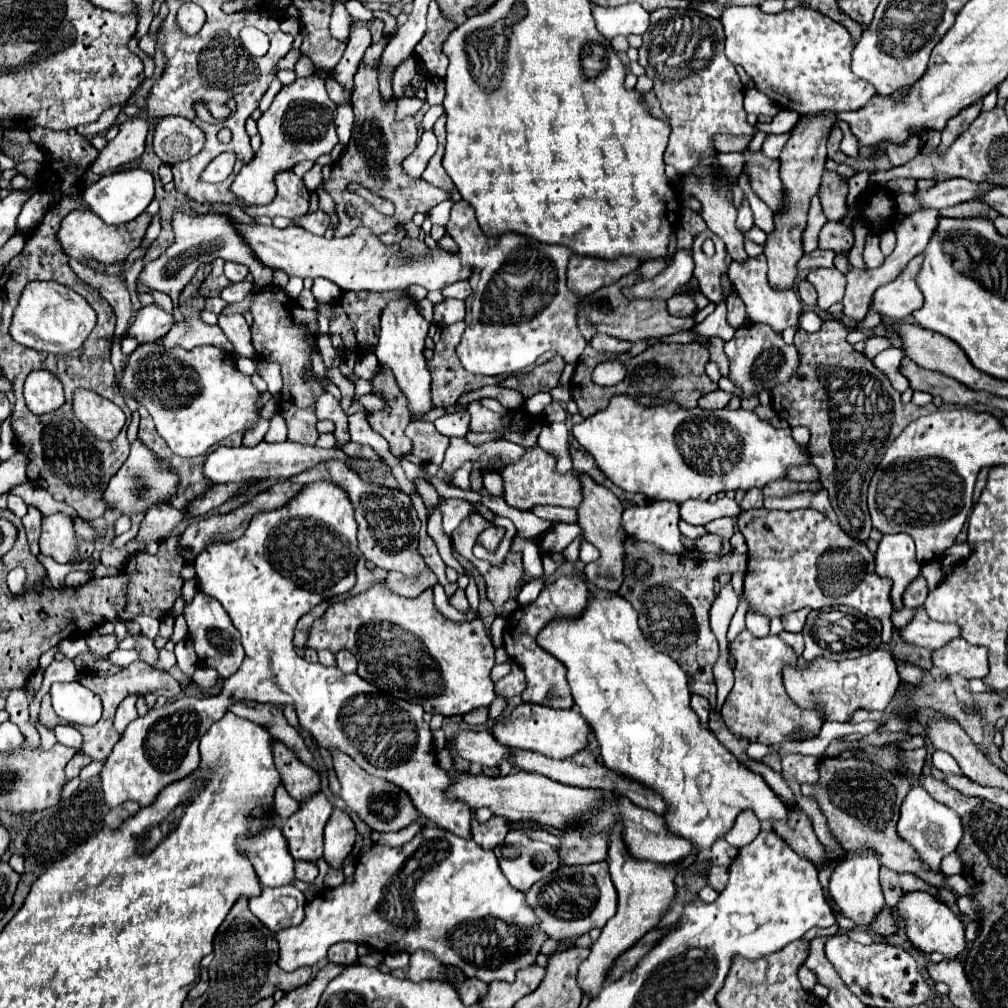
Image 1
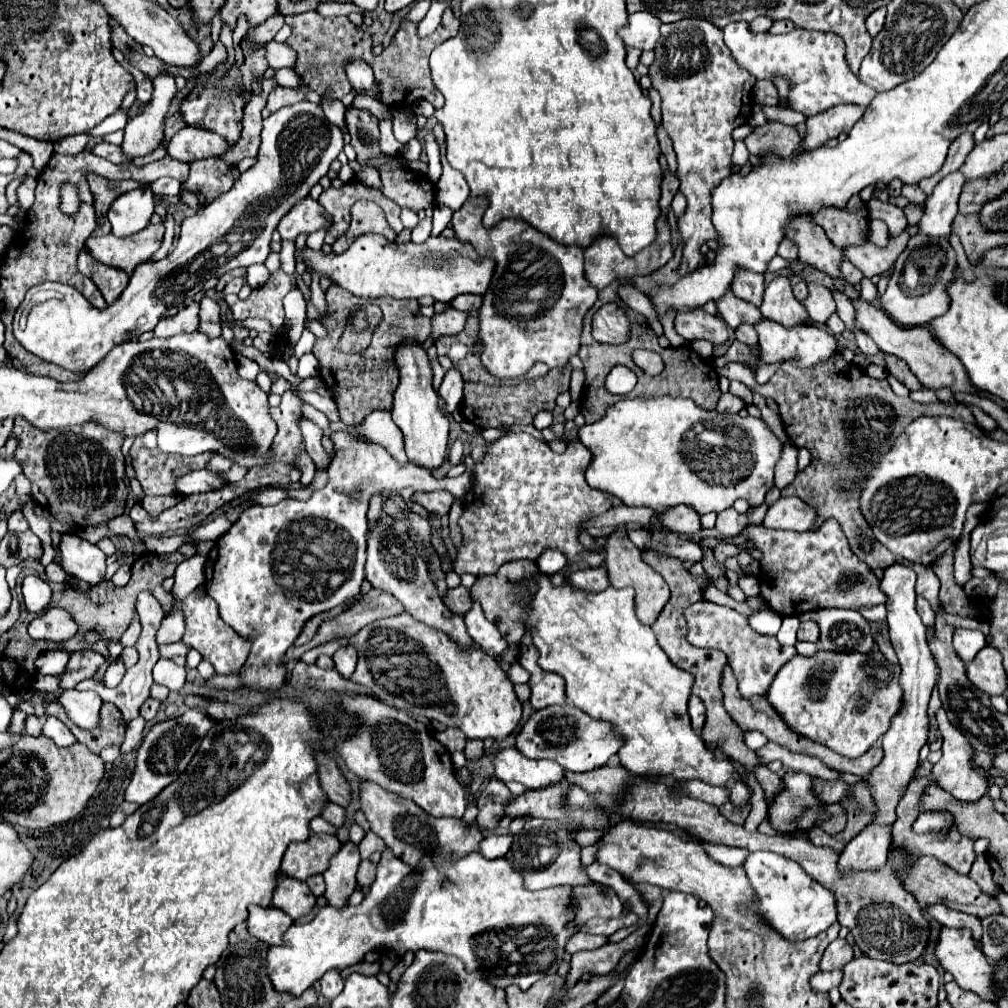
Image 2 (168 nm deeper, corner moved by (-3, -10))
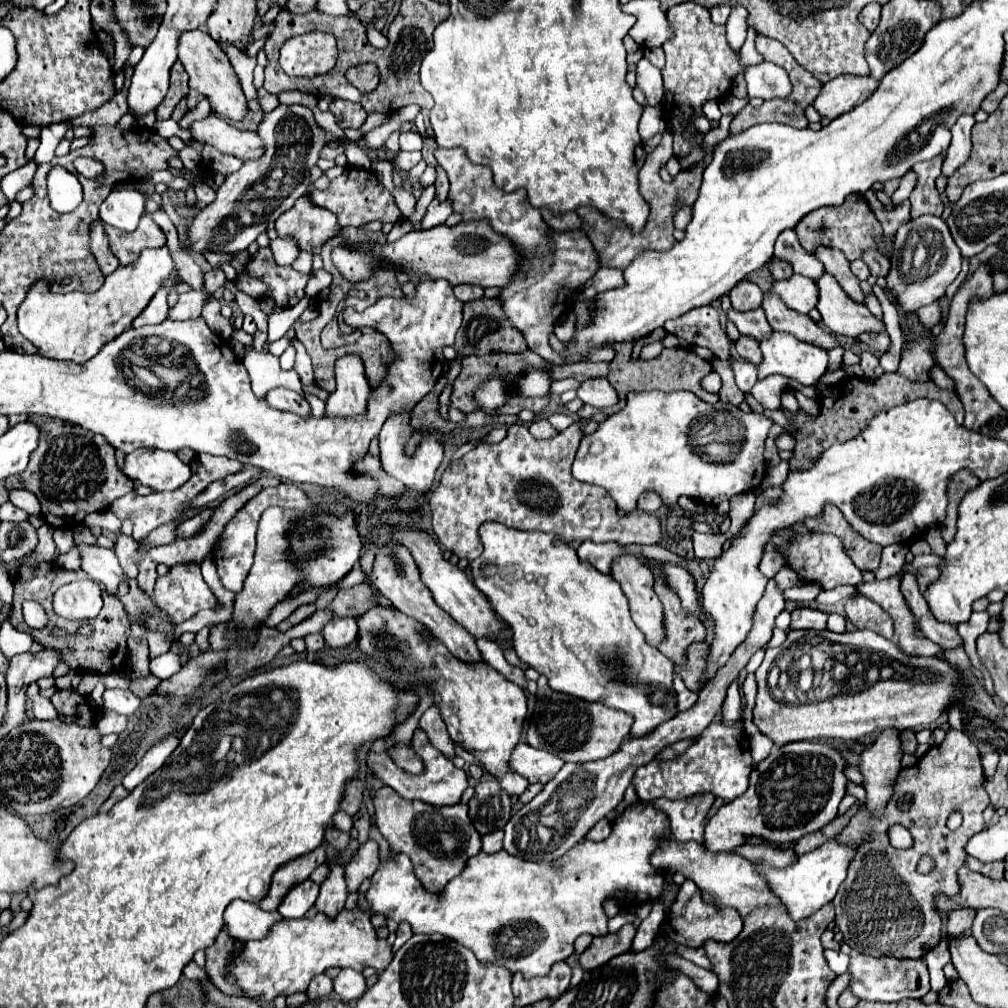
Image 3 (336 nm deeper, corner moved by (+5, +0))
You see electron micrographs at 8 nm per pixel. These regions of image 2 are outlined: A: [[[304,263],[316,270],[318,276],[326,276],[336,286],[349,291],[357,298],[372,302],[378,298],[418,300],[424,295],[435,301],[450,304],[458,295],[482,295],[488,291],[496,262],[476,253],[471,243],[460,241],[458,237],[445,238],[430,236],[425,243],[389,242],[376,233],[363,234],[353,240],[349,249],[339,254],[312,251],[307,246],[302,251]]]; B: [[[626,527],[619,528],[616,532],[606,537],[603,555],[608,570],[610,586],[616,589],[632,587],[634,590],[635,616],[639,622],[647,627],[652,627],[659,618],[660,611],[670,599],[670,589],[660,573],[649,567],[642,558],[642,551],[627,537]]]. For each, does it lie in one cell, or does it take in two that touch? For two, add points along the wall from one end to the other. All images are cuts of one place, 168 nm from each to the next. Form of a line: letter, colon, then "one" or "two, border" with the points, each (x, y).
A: one
B: one

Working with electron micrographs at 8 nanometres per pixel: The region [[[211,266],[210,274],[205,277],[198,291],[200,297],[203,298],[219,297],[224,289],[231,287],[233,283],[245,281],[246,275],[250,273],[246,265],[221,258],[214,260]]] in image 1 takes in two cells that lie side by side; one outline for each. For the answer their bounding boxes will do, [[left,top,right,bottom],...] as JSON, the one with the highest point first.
[[198,258,233,298],[223,261,250,283]]

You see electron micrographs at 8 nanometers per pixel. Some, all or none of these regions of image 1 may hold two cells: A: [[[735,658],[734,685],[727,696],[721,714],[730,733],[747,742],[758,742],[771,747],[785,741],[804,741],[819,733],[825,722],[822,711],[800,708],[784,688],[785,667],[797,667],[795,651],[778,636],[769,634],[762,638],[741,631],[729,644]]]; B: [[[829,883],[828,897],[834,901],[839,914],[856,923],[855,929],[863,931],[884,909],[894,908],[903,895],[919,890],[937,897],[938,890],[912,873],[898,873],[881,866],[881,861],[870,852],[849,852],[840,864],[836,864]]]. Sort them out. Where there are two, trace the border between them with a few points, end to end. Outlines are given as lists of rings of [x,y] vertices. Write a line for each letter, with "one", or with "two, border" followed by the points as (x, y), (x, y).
A: one
B: two, border (880, 865), (878, 879), (887, 907)

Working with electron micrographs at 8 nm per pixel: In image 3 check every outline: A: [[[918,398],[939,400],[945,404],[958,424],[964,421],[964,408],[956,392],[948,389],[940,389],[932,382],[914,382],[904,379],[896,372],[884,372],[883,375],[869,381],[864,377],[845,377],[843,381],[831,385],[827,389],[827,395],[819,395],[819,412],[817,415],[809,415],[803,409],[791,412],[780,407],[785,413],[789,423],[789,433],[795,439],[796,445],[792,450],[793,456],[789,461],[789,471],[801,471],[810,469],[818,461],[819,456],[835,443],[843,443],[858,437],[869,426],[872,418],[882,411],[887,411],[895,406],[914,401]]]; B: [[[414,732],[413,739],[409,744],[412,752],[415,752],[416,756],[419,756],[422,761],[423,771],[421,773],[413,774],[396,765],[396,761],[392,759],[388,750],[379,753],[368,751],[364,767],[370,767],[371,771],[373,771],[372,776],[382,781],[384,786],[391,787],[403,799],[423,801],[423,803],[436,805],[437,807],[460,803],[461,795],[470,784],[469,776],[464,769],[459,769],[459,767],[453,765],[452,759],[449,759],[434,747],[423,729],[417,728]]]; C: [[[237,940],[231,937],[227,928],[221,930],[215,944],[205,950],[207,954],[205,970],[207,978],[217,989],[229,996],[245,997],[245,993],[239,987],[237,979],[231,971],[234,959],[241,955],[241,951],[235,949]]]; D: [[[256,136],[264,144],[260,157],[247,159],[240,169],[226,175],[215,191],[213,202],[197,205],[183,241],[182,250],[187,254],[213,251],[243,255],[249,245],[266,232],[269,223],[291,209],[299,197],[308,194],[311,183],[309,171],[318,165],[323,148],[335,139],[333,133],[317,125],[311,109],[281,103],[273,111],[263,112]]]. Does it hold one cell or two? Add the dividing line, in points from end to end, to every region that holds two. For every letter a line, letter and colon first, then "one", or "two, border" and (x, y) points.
A: one
B: one
C: one
D: one

